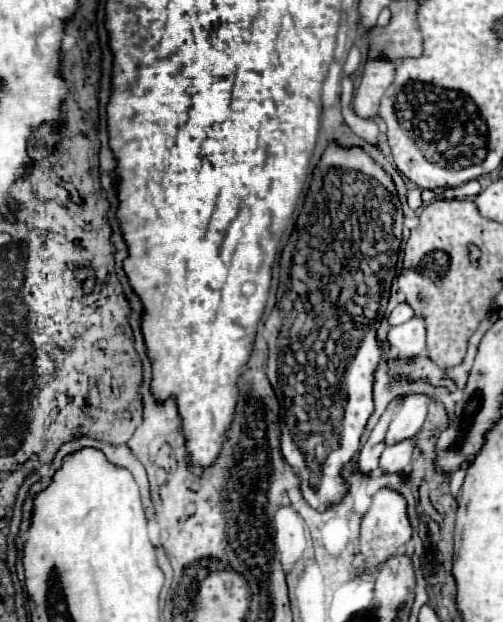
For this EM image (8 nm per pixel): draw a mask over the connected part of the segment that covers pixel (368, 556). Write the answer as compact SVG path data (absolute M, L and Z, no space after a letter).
M387 487L381 489L377 495L373 495L371 507L367 509L361 521L361 535L359 535L359 553L363 555L361 573L373 573L381 563L397 555L403 549L403 545L411 539L411 525L405 507L407 507L405 499Z

